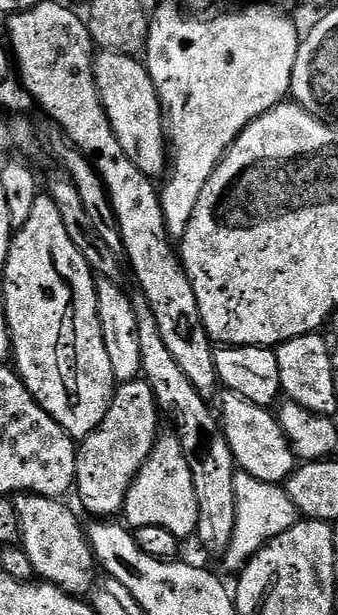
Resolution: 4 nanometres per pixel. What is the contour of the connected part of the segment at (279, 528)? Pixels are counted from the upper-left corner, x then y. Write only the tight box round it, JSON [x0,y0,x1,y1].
[221,471,299,573]

